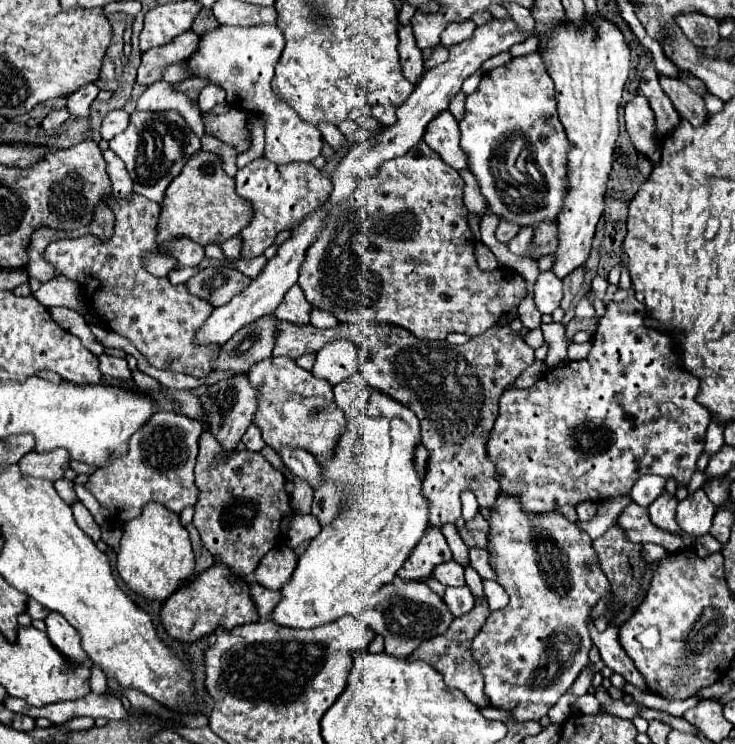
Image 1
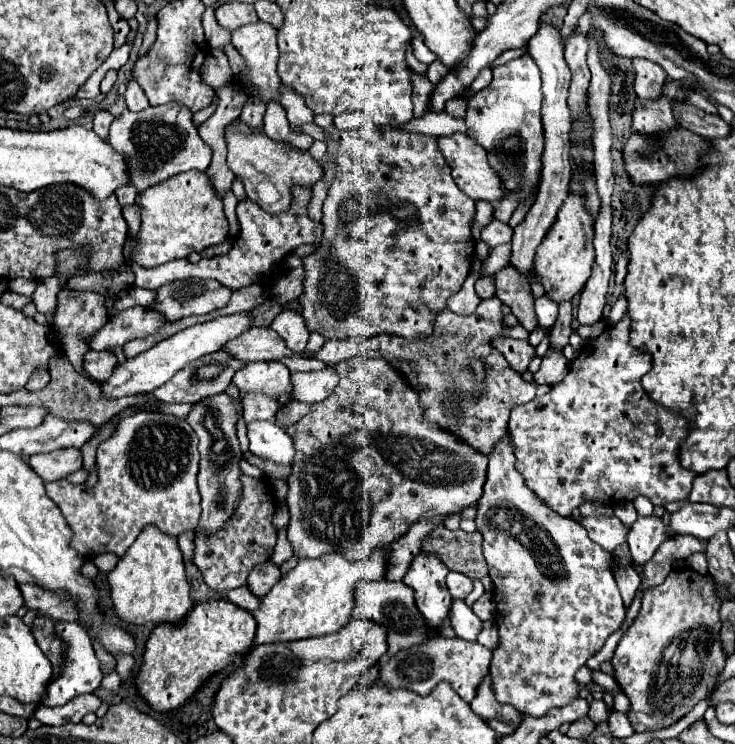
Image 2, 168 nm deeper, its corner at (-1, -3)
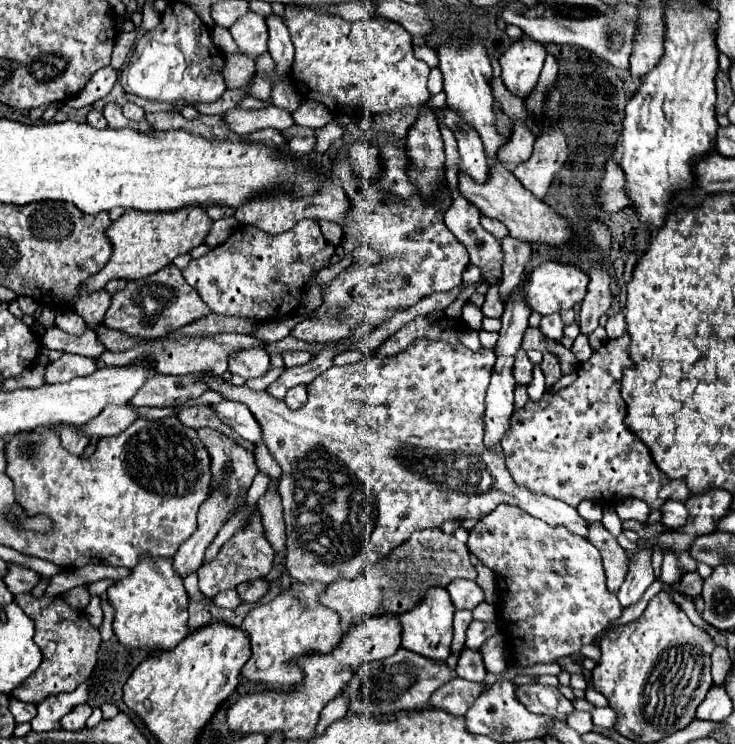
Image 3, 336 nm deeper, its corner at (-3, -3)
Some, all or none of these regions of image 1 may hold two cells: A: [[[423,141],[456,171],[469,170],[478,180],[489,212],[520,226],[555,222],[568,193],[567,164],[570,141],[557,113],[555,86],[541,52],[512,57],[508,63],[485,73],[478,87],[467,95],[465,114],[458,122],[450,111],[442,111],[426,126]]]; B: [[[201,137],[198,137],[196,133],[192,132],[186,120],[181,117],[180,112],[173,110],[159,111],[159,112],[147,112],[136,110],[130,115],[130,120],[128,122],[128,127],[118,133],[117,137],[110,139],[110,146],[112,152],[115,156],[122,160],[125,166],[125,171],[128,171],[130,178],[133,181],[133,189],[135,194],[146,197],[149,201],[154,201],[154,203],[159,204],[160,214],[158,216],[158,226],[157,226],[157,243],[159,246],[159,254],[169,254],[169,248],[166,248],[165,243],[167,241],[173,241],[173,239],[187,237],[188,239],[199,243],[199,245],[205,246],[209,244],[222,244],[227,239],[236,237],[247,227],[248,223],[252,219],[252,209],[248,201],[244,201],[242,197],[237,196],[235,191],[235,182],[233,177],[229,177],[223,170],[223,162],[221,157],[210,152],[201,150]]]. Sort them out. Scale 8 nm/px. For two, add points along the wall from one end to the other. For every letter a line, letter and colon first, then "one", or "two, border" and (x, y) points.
A: two, border (459, 122), (459, 144), (467, 157), (469, 169)
B: two, border (201, 150), (170, 181), (163, 193), (163, 198), (158, 203)

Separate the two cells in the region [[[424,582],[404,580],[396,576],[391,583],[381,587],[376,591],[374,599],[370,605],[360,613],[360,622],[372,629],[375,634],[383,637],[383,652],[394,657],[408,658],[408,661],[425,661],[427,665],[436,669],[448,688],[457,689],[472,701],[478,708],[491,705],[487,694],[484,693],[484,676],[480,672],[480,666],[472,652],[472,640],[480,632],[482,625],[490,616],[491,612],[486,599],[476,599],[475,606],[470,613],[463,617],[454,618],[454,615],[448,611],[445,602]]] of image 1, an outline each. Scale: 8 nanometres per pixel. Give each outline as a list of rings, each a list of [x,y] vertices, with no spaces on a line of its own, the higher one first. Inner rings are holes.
[[[396,576],[391,583],[376,591],[370,605],[360,613],[360,622],[383,637],[383,652],[387,655],[408,658],[427,639],[448,632],[454,615],[448,611],[442,598],[428,586],[424,582]]]
[[[476,599],[475,606],[470,613],[463,617],[454,618],[451,625],[448,626],[448,632],[442,635],[431,637],[419,645],[415,652],[408,656],[408,661],[425,661],[427,665],[436,669],[448,688],[457,689],[472,701],[478,708],[491,705],[487,694],[484,693],[484,676],[480,672],[480,666],[472,652],[472,640],[480,632],[482,625],[490,616],[491,612],[486,599]]]

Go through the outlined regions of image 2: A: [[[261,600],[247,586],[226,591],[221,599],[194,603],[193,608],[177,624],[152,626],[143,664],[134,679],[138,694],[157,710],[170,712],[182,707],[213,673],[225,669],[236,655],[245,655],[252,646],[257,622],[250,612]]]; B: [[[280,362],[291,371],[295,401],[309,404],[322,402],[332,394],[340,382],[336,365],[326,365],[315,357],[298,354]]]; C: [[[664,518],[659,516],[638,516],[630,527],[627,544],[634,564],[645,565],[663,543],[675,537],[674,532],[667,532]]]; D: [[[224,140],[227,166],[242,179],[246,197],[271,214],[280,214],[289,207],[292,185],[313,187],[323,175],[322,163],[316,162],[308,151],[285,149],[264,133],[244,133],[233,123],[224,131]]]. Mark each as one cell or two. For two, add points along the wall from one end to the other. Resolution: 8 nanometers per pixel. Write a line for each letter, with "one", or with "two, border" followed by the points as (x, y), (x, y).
A: two, border (223, 595), (246, 609), (249, 613)
B: two, border (326, 365), (318, 370), (295, 371), (291, 373)
C: one
D: one

